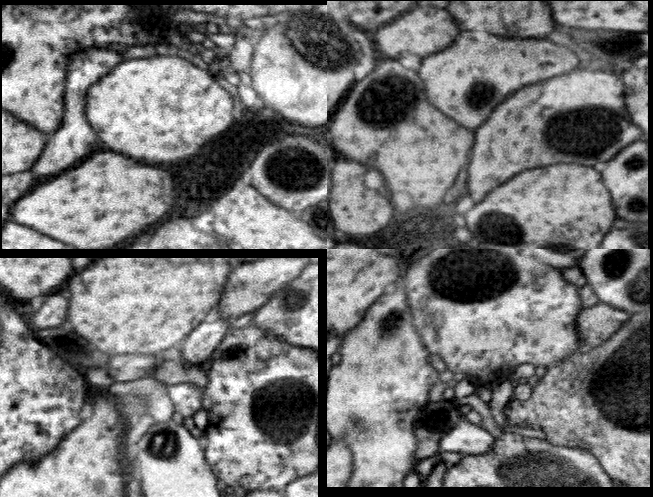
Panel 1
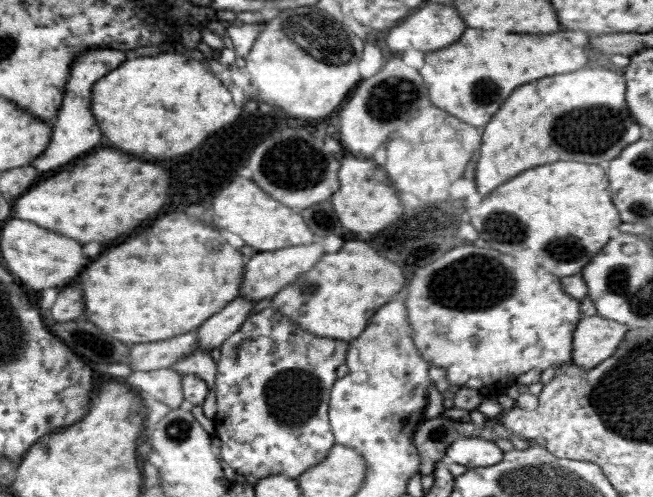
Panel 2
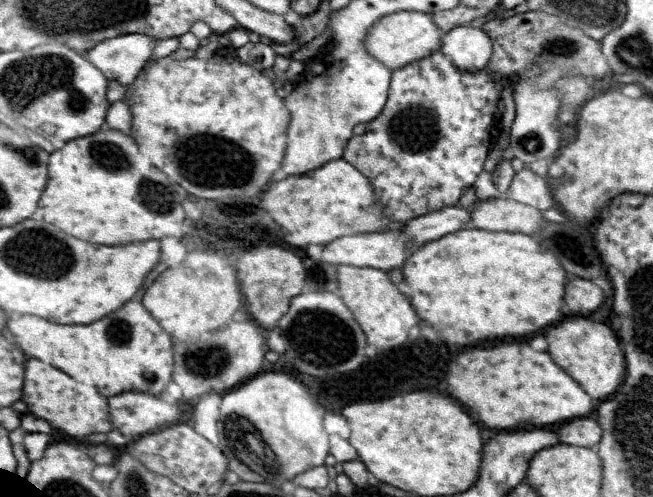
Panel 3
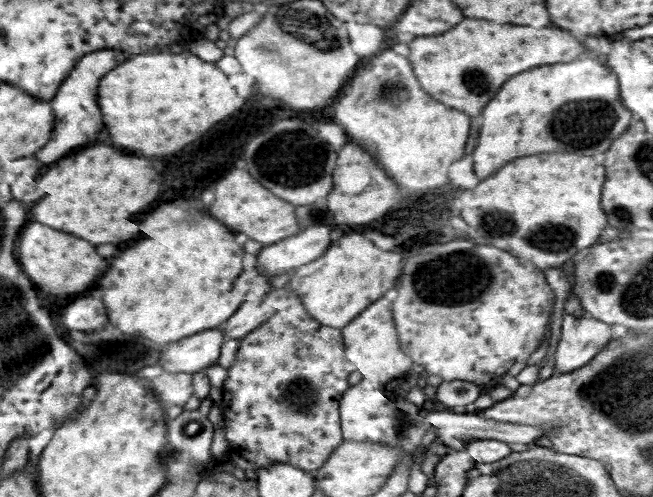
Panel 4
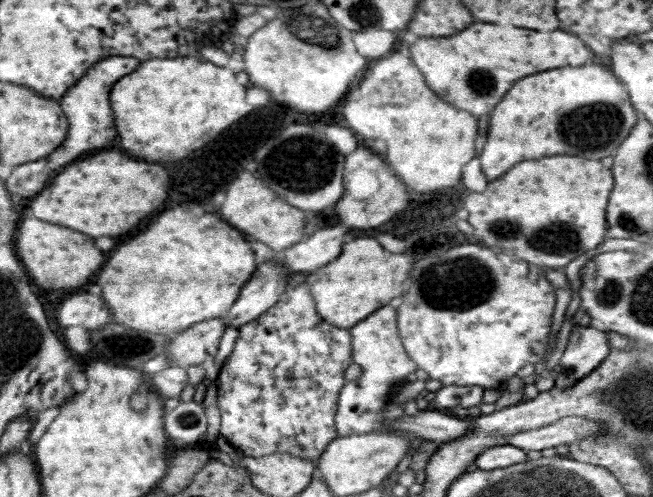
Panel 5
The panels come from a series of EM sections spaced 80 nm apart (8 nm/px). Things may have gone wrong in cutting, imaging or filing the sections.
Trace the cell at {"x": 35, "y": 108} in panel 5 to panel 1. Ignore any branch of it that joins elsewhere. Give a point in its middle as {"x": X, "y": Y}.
{"x": 7, "y": 145}

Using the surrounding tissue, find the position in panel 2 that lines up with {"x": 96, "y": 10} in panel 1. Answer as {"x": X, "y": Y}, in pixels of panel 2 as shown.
{"x": 94, "y": 6}

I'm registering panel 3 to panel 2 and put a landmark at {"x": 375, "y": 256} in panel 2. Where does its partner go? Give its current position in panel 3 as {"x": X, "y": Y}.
{"x": 285, "y": 222}

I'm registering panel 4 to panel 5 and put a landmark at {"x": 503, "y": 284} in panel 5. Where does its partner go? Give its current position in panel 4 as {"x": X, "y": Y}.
{"x": 496, "y": 279}

